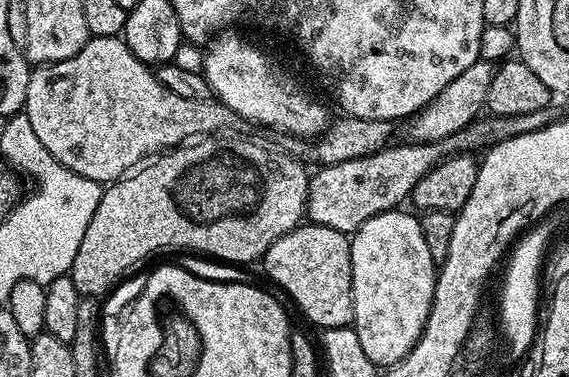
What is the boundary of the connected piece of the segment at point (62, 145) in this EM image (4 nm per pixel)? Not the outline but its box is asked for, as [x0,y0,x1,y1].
[23,36,237,184]

